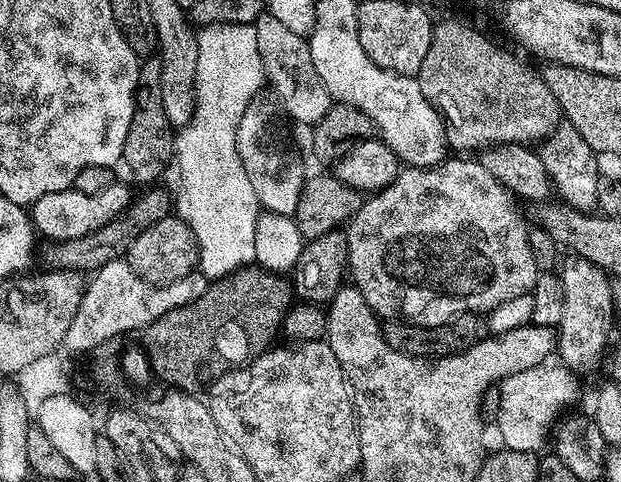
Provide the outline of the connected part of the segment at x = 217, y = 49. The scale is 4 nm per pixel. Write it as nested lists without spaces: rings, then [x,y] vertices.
[[[212,22],[209,26],[204,26],[198,31],[199,51],[197,52],[197,76],[195,77],[195,111],[187,126],[182,127],[174,135],[174,157],[173,162],[179,165],[179,186],[183,191],[177,194],[173,202],[173,210],[178,217],[193,232],[195,238],[199,242],[199,265],[198,269],[208,280],[216,278],[224,278],[226,274],[232,274],[248,264],[256,261],[254,254],[254,228],[261,213],[261,205],[257,200],[257,196],[253,192],[253,184],[249,180],[249,176],[245,176],[245,168],[241,164],[241,156],[235,147],[237,140],[237,128],[241,124],[241,116],[245,116],[245,108],[260,93],[259,90],[265,86],[265,75],[263,72],[263,61],[261,60],[261,52],[257,48],[257,32],[254,25],[250,22]]]

